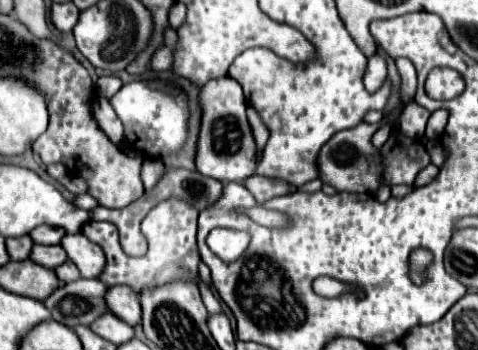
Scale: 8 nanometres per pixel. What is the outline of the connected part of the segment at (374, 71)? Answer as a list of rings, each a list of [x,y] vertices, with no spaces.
[[[374,55],[368,61],[368,69],[366,69],[366,75],[364,75],[364,85],[366,85],[368,93],[374,93],[376,89],[380,89],[384,79],[386,79],[386,63],[380,55]]]

